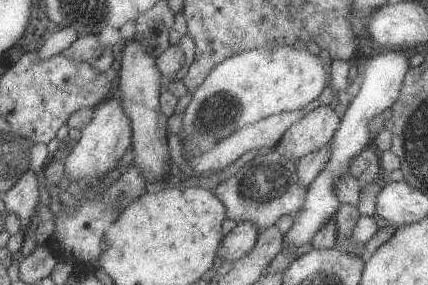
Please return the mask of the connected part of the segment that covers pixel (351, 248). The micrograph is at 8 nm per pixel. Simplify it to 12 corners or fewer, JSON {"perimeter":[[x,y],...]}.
{"perimeter":[[344,204],[338,213],[339,244],[368,262],[367,243],[354,240],[362,211]]}

